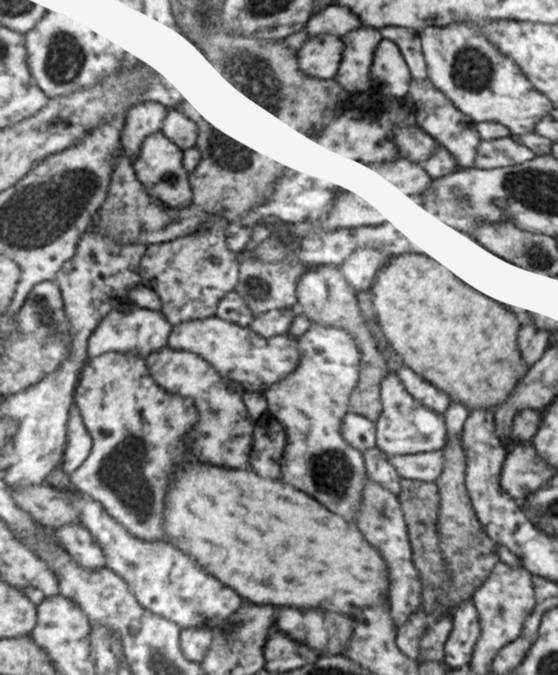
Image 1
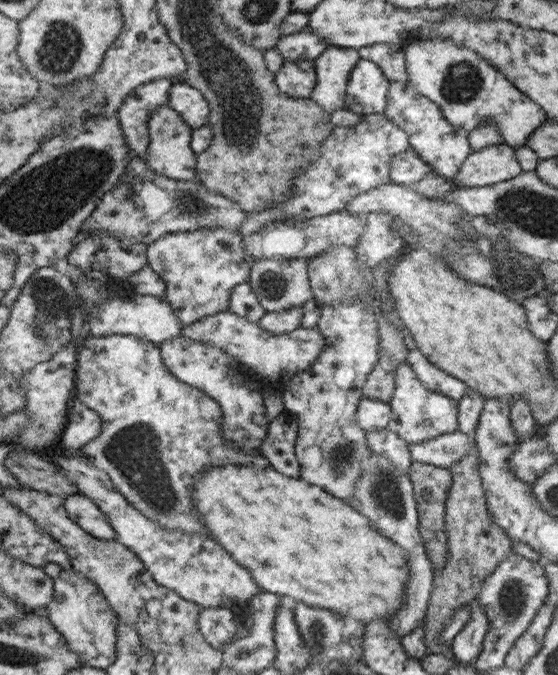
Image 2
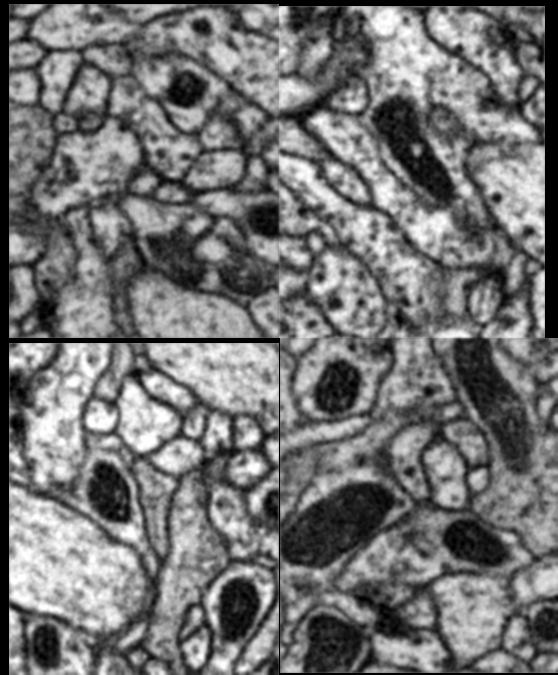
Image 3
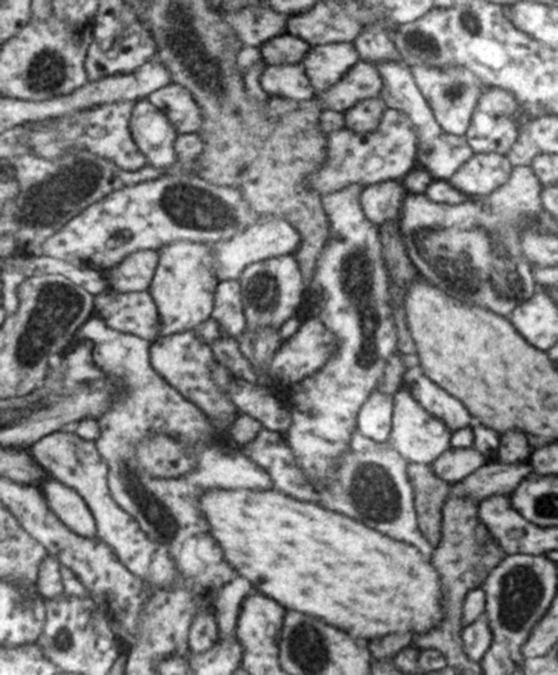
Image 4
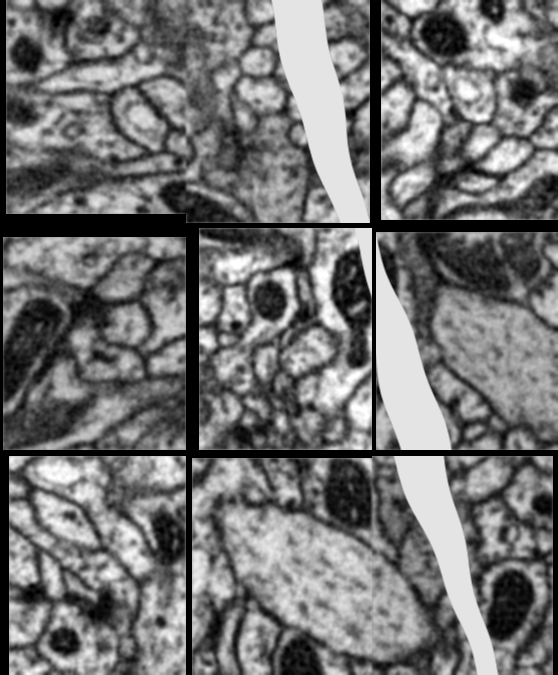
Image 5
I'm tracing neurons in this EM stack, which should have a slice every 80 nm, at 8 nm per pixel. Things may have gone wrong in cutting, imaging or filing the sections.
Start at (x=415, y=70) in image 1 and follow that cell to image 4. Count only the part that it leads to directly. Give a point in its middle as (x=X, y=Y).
(x=374, y=45)

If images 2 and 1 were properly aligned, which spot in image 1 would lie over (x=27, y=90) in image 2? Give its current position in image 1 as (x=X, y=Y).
(x=29, y=103)

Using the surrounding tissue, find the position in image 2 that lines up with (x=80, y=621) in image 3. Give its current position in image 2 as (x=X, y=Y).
(x=351, y=616)

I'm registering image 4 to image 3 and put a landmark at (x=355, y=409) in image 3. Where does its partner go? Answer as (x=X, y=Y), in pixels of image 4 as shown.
(x=66, y=88)

